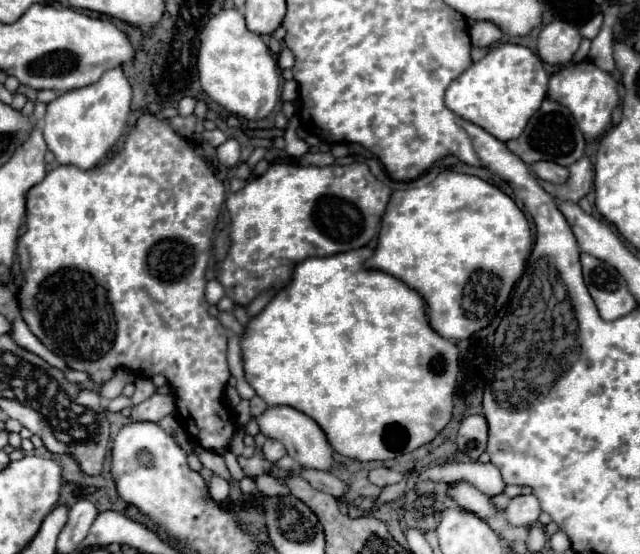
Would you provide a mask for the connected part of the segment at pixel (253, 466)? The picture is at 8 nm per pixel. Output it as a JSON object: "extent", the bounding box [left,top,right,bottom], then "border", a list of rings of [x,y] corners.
{"extent":[239,454,271,478],"border":[[[255,454],[253,458],[243,458],[243,456],[239,456],[239,464],[243,466],[245,474],[251,476],[251,478],[255,478],[255,476],[259,476],[259,474],[263,474],[263,472],[269,472],[269,468],[271,468],[271,464],[265,462],[265,458],[261,458],[259,454]]]}

